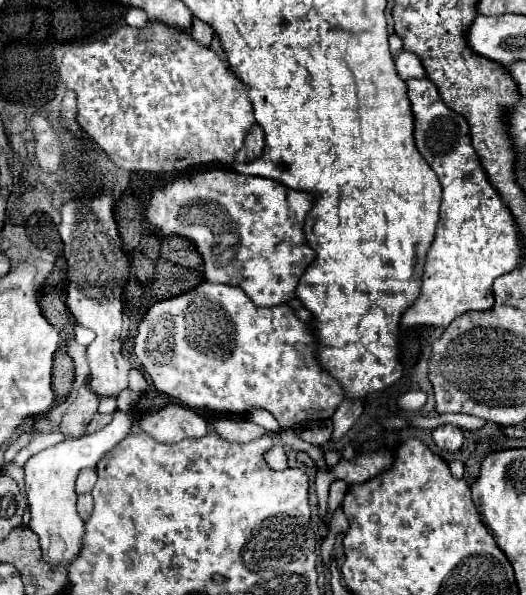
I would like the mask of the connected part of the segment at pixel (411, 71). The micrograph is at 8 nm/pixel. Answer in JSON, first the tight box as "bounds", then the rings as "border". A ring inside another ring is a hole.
{"bounds":[396,51,426,81],"border":[[[402,51],[402,53],[398,55],[398,59],[396,59],[396,69],[398,69],[398,73],[400,73],[400,77],[402,77],[404,81],[408,81],[410,77],[418,77],[418,79],[426,77],[426,71],[424,71],[424,67],[422,67],[422,61],[420,61],[414,53],[410,53],[410,51]]]}

